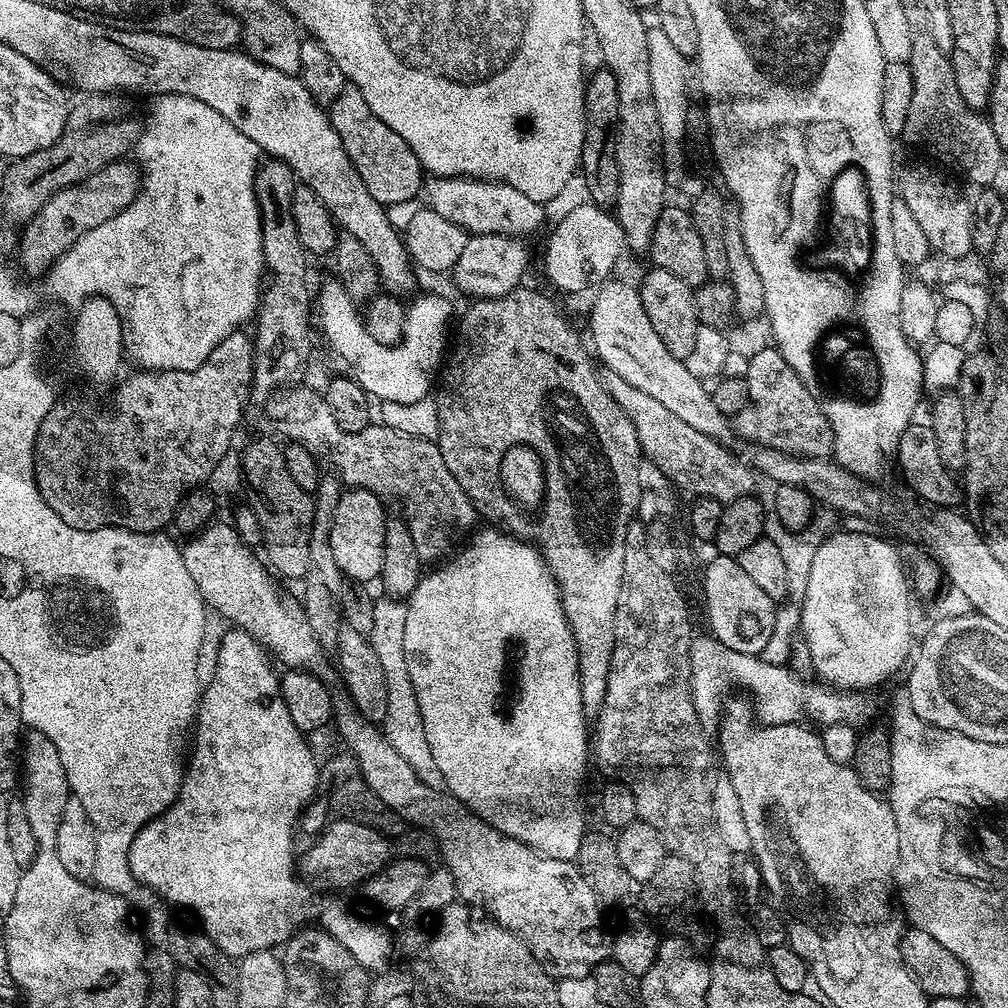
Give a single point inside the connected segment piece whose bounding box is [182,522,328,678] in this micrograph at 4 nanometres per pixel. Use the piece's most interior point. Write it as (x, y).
(231, 583)

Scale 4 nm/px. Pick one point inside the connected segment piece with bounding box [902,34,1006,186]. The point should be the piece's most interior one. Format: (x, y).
(939, 119)

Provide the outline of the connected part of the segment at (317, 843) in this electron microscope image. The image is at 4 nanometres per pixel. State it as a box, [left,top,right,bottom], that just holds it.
[298,819,390,888]

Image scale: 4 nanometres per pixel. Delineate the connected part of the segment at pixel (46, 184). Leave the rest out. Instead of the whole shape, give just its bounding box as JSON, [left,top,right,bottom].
[4,92,142,226]

